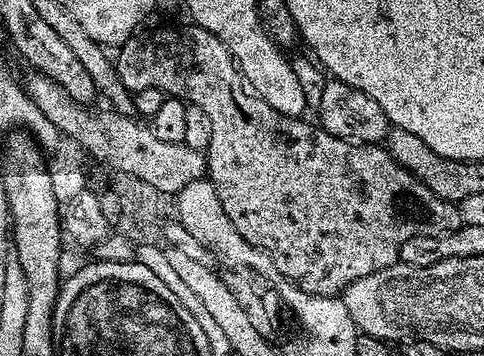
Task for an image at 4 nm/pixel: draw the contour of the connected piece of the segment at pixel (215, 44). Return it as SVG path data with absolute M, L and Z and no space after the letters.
M195 24L188 26L178 26L176 28L162 28L159 32L146 32L135 34L130 39L125 40L117 49L118 58L113 61L115 70L127 90L133 94L140 90L149 88L159 88L170 98L184 98L187 104L198 104L204 114L208 114L212 125L212 142L204 153L206 171L208 178L214 183L216 194L220 198L220 204L224 206L224 214L228 214L228 222L252 246L256 246L260 251L268 253L273 271L283 280L290 280L300 290L308 294L317 296L337 296L341 297L342 291L356 278L364 278L364 274L376 274L376 270L384 270L388 266L399 263L398 255L408 242L408 238L417 236L445 236L448 232L454 232L461 228L462 213L459 205L454 202L441 200L428 186L424 186L408 170L401 166L390 157L385 147L376 144L353 144L347 140L336 138L328 134L317 123L309 124L309 119L296 116L285 116L280 114L280 110L272 110L264 98L260 98L254 93L254 87L244 79L242 73L238 71L230 51L208 30Z

